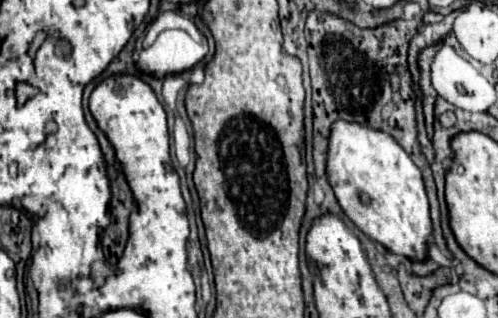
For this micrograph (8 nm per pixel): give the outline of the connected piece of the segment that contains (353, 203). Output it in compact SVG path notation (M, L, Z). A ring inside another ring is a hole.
M343 120L335 122L331 128L331 138L329 138L327 176L339 206L363 234L367 234L373 242L381 244L385 250L393 254L407 256L413 262L427 260L427 246L433 234L433 224L431 224L429 198L425 192L421 170L389 134L381 130L373 130L357 122L343 122Z

